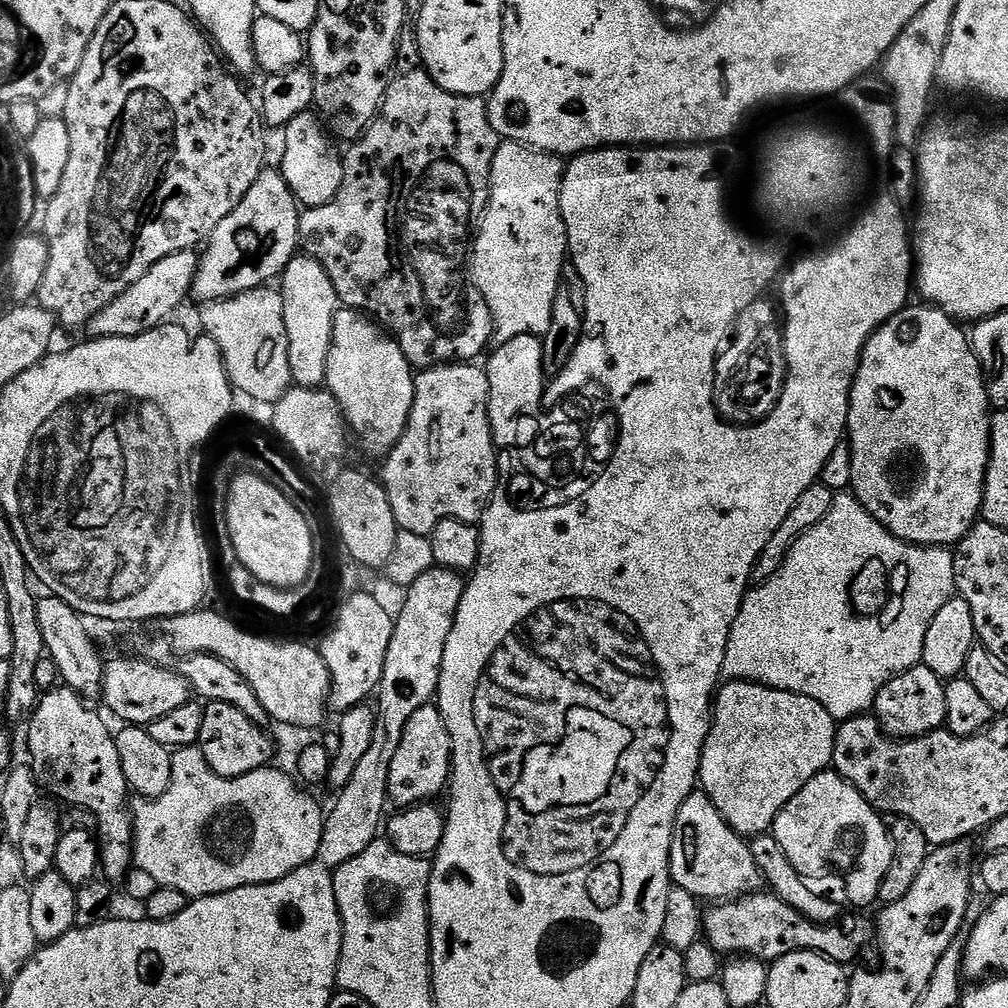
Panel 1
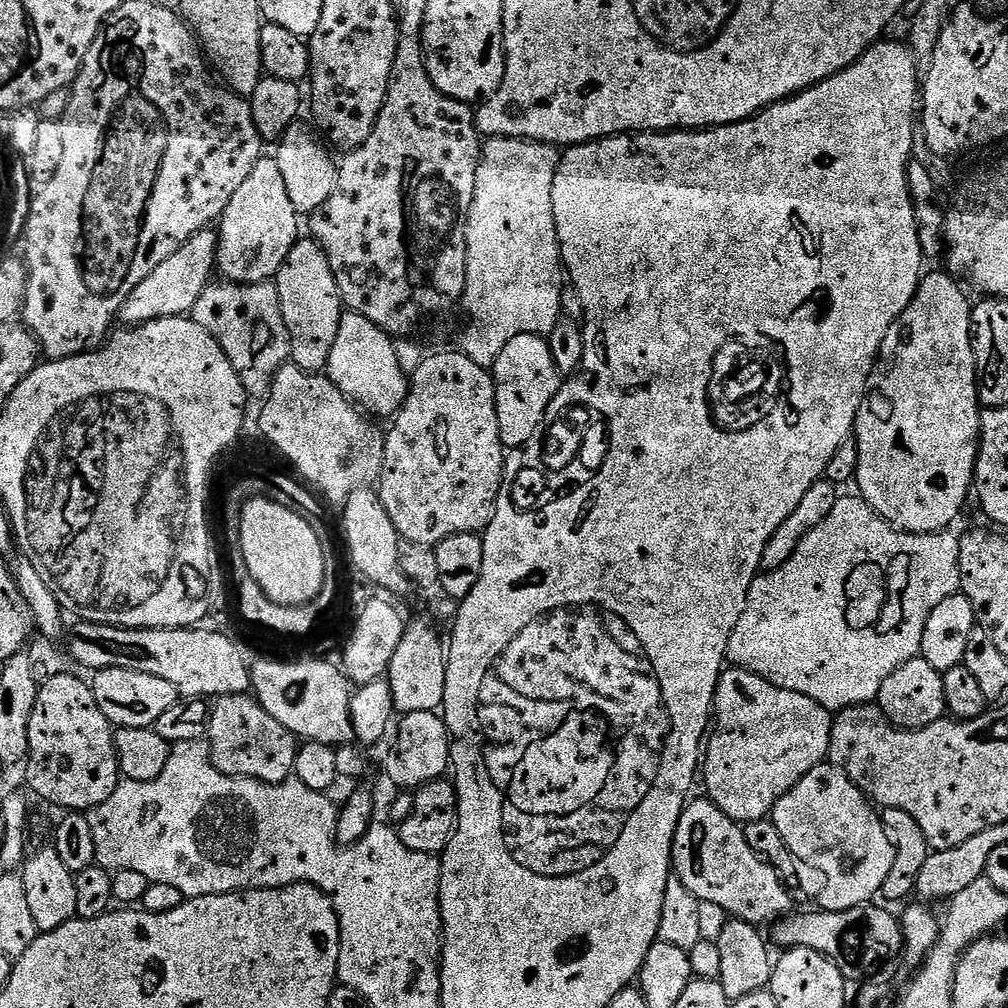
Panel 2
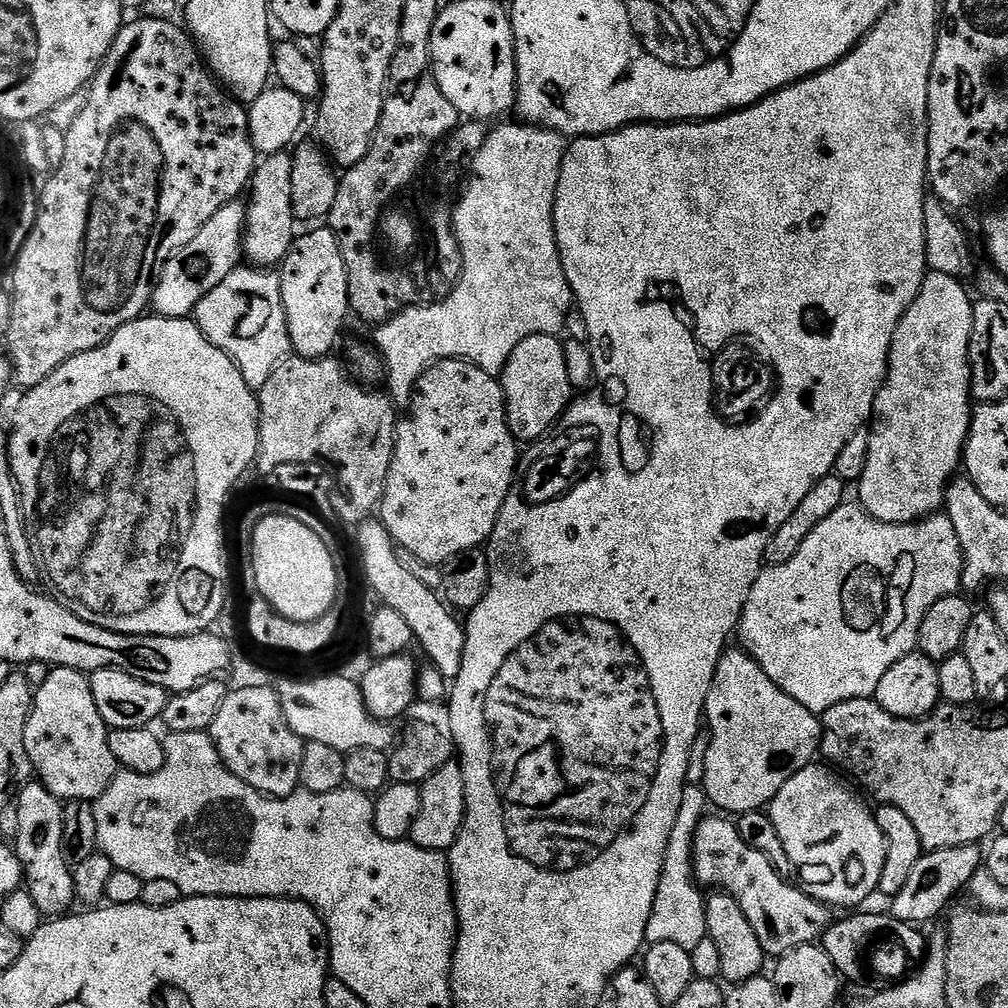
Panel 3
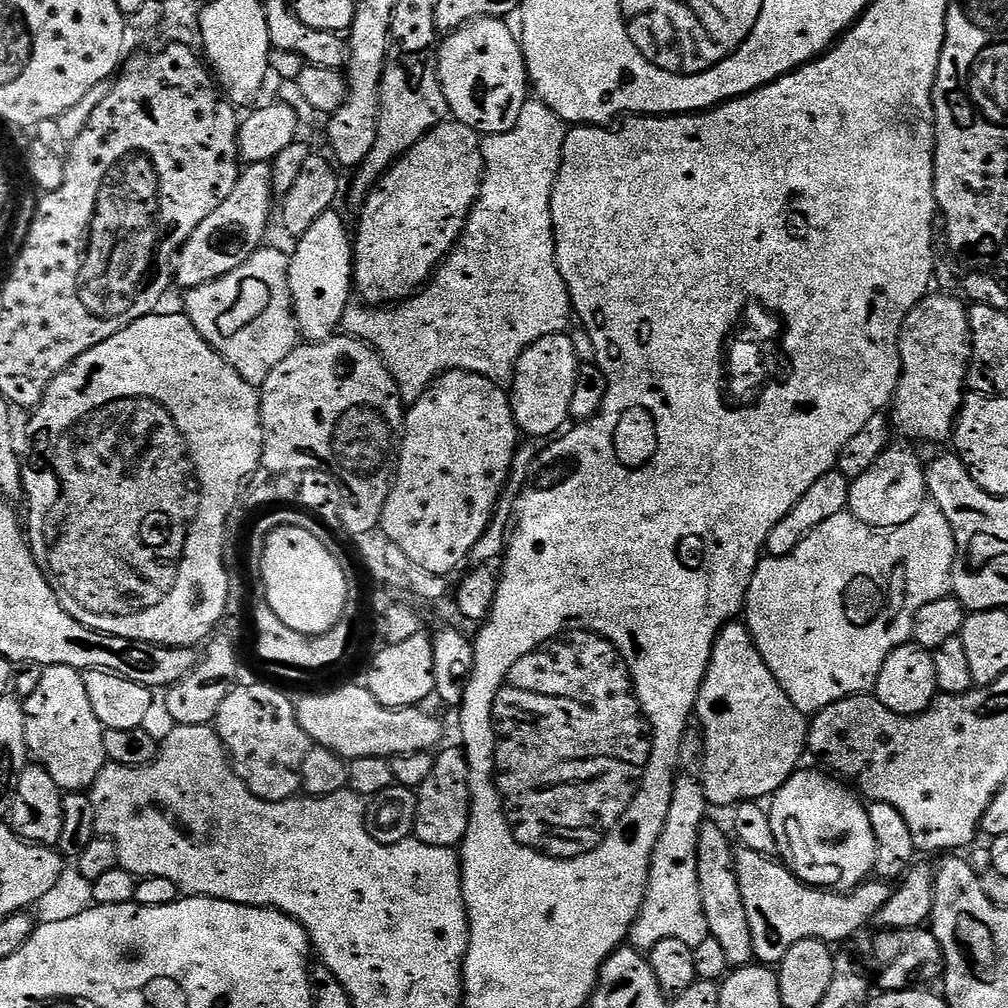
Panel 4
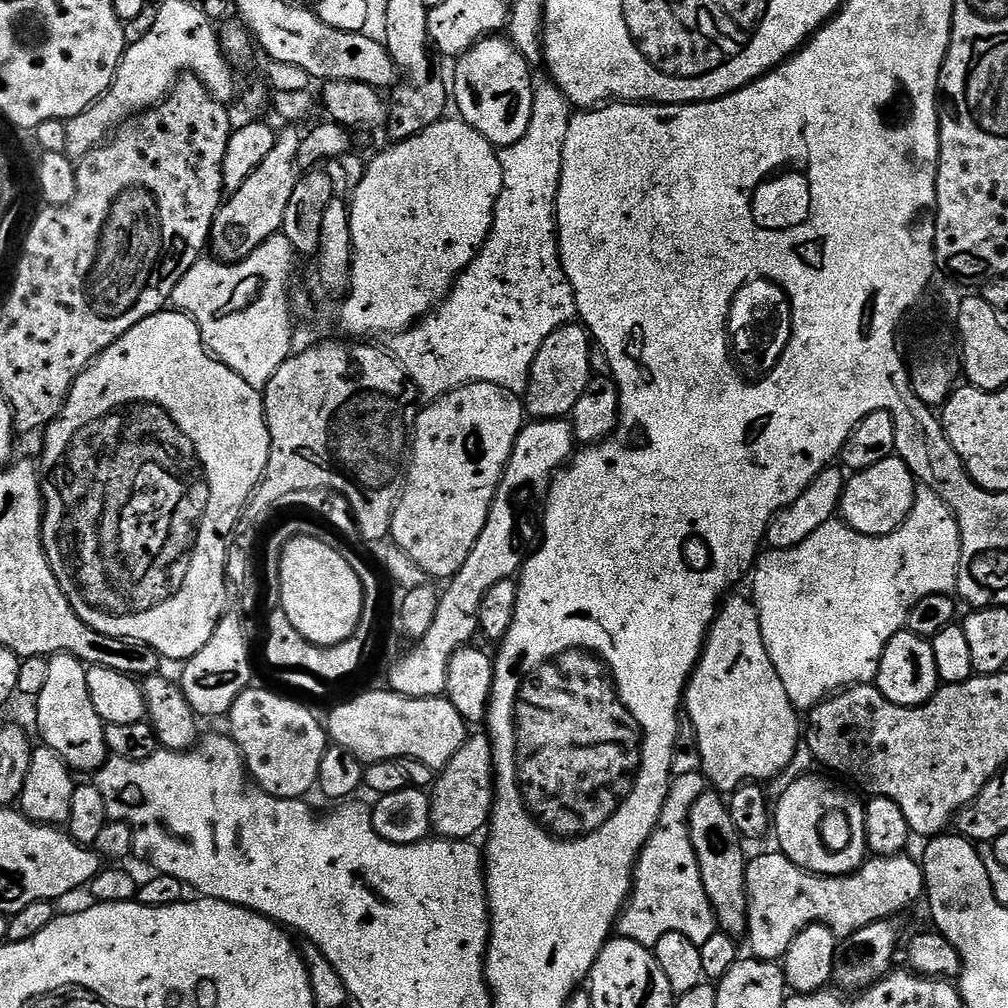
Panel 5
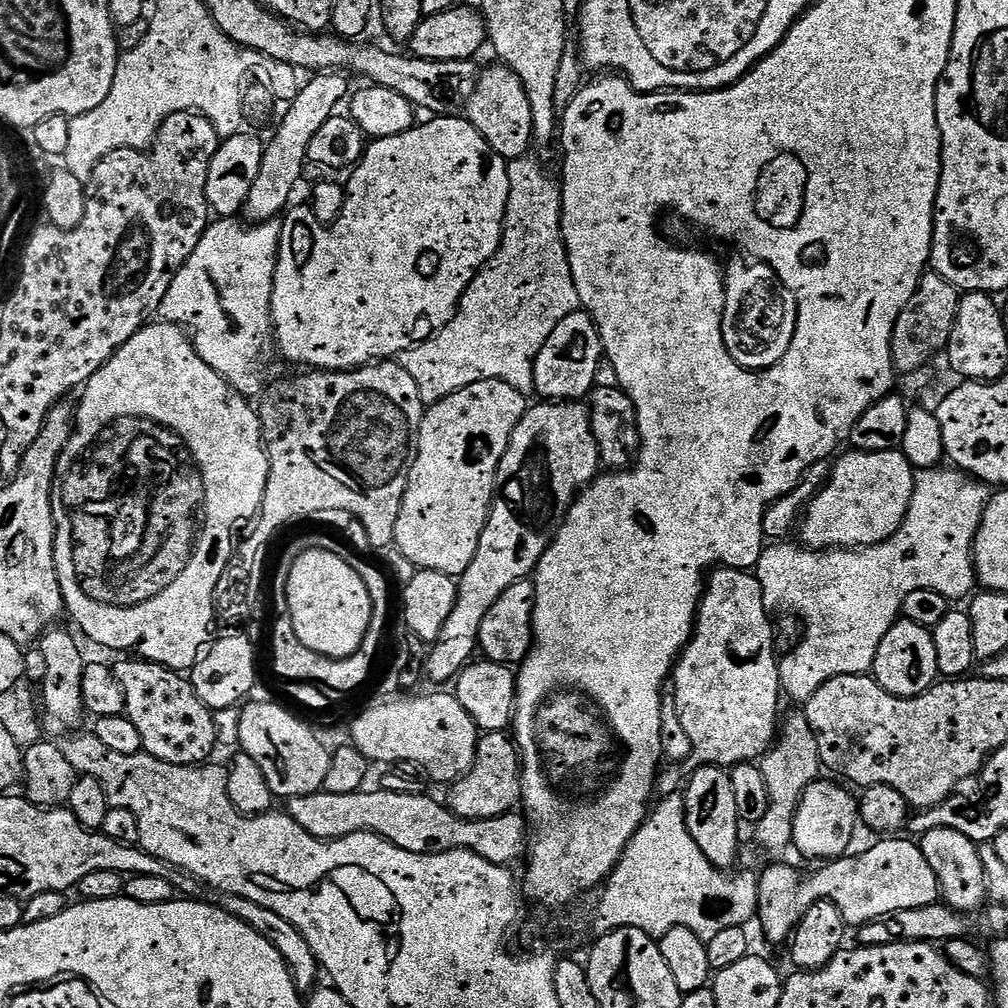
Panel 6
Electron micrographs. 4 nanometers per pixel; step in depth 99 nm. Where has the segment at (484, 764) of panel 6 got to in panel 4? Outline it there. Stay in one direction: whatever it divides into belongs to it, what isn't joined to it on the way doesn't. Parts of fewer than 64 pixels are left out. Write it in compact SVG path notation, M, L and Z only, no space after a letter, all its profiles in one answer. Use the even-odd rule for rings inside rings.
M463 747L446 748L435 753L434 770L430 770L416 792L418 818L414 836L415 839L426 842L426 846L456 848L468 832L472 814L471 766Z

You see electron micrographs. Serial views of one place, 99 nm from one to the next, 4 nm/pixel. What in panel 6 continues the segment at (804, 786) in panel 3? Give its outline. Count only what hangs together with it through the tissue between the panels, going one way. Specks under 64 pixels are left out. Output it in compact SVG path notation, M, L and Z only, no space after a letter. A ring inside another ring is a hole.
M827 778L815 780L806 786L794 814L793 849L797 848L802 855L809 856L815 862L835 860L851 849L848 847L852 844L852 835L858 829L858 800L847 792L847 787L844 788L831 784Z

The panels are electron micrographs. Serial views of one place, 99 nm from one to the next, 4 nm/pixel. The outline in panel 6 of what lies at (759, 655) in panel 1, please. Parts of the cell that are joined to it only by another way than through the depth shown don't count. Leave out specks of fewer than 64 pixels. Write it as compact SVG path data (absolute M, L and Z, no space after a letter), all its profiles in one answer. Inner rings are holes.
M937 466L934 468L922 468L916 472L916 481L914 482L914 490L910 498L910 506L906 518L902 522L900 529L890 537L889 540L882 541L881 544L869 544L863 548L829 548L827 550L817 550L807 546L801 546L799 543L788 544L792 542L776 542L771 545L758 558L754 574L758 578L758 582L762 586L762 594L764 595L764 605L767 606L769 613L776 612L791 614L793 617L802 621L802 635L799 643L787 653L788 656L779 661L780 665L780 687L783 695L788 696L792 700L800 700L799 702L807 702L810 697L819 690L826 682L830 682L830 678L838 678L839 676L858 676L861 674L871 673L872 663L878 654L878 646L882 642L882 638L886 638L886 634L891 630L892 625L901 619L904 611L904 603L906 602L906 594L914 594L914 590L934 590L938 594L942 594L950 602L956 602L965 596L965 598L973 595L974 589L977 587L976 566L972 563L972 547L976 541L976 535L980 529L982 522L982 514L986 510L990 499L990 488L987 484L980 483L979 480L957 470L955 467Z

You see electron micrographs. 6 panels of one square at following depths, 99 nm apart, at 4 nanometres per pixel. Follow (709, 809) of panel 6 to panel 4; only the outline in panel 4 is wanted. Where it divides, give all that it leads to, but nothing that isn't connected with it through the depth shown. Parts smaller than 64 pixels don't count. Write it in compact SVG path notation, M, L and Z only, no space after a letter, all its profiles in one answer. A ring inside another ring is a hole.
M712 822L703 824L696 843L696 865L708 935L724 947L729 966L743 968L745 964L753 963L756 951L754 938L750 938L750 918L746 918L746 906L742 902L742 894L738 886L736 854L730 836L729 840L727 834L718 825Z

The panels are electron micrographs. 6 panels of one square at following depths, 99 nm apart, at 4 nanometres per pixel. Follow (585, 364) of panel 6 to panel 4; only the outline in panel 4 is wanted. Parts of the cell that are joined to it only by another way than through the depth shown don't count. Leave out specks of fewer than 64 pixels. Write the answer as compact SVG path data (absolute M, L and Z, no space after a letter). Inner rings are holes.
M562 332L538 338L538 342L534 342L525 350L510 381L512 413L517 429L523 435L525 432L528 436L552 438L569 423L570 398L574 398L574 386L581 363L576 357L571 335Z

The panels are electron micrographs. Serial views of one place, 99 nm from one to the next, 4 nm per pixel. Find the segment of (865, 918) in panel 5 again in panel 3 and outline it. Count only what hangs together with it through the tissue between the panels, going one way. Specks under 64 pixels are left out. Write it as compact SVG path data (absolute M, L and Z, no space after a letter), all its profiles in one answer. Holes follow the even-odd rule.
M723 815L711 816L701 820L696 833L692 835L692 870L696 873L697 884L708 890L725 892L727 896L734 898L734 902L738 902L738 906L742 906L742 914L746 914L746 922L754 926L754 934L758 934L758 942L762 942L762 950L769 957L779 958L803 944L817 943L834 920L829 905L822 904L813 896L809 896L803 887L795 888L794 885L788 884L792 882L781 876L778 870L774 870L774 866L762 852L742 842L742 834L738 834L735 823L731 819Z

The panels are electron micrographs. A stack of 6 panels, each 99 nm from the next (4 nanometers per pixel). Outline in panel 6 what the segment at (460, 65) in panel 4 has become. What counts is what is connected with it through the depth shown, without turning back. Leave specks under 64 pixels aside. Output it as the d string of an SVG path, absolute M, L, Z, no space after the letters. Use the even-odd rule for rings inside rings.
M495 66L479 73L476 77L476 89L470 94L466 109L467 123L492 147L493 153L504 162L511 162L529 155L533 147L532 115L530 114L530 98L526 98L526 90L522 90L522 82L518 82L518 74L506 67Z

